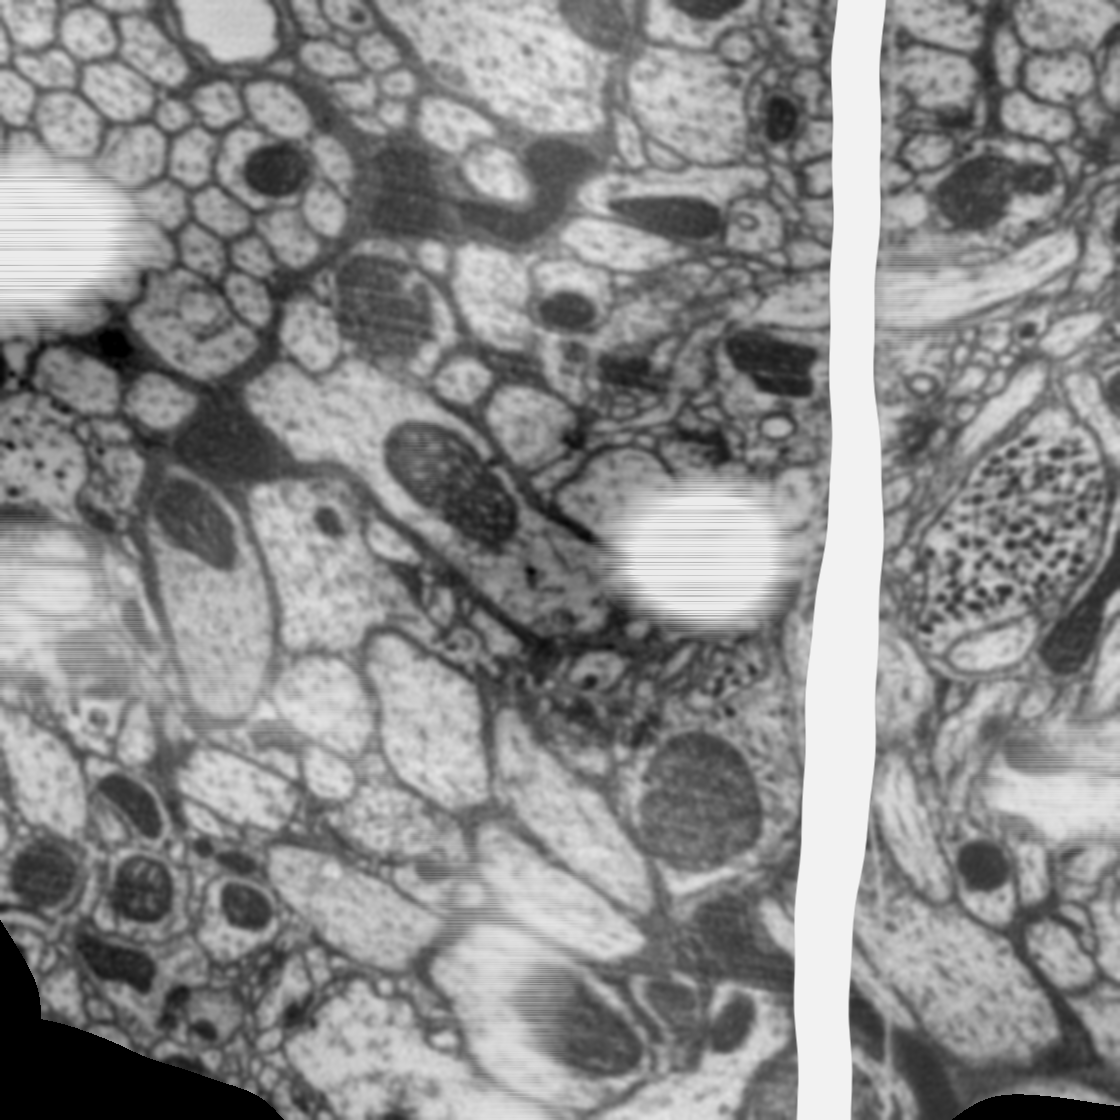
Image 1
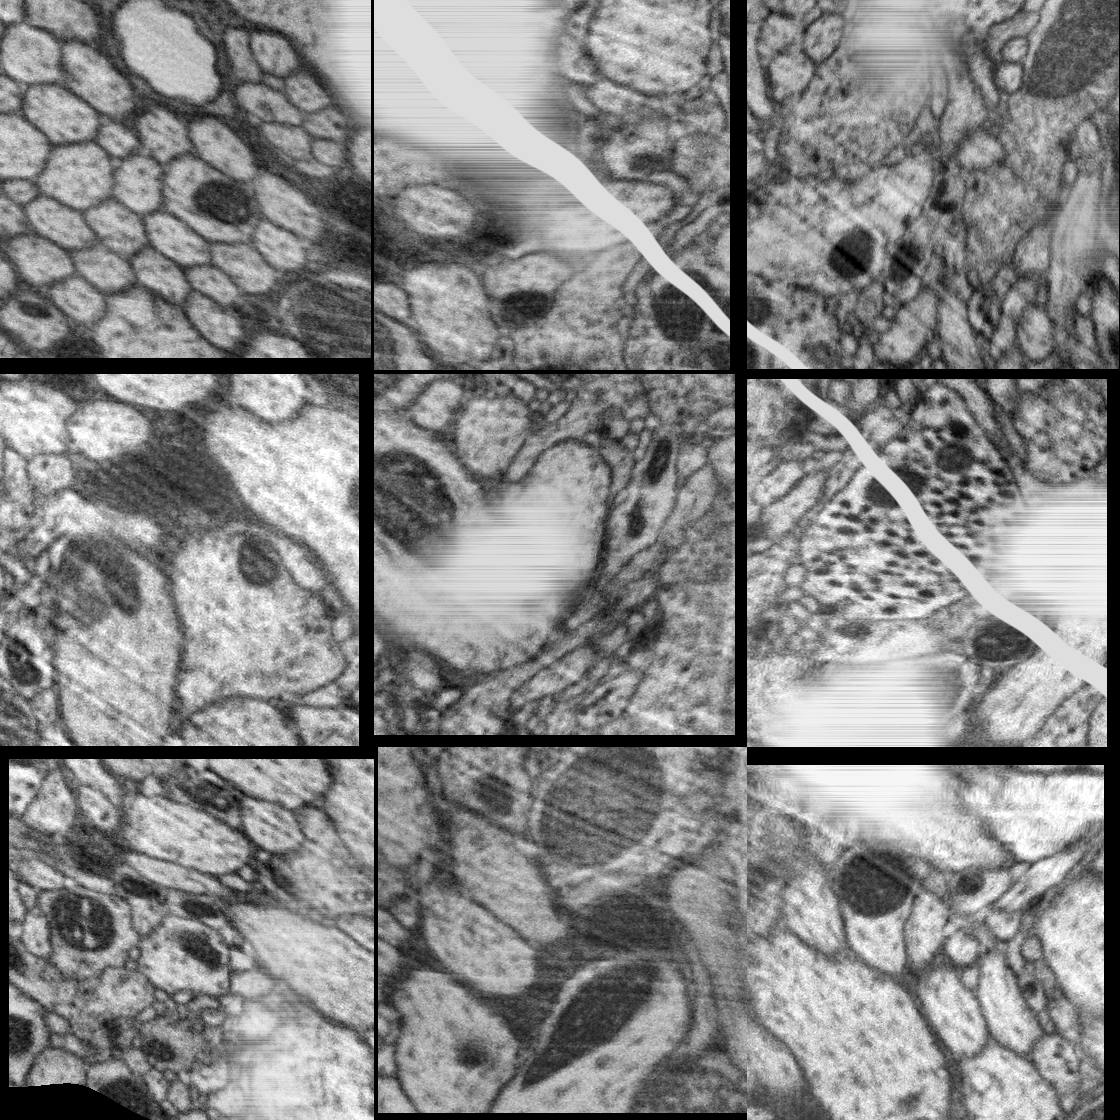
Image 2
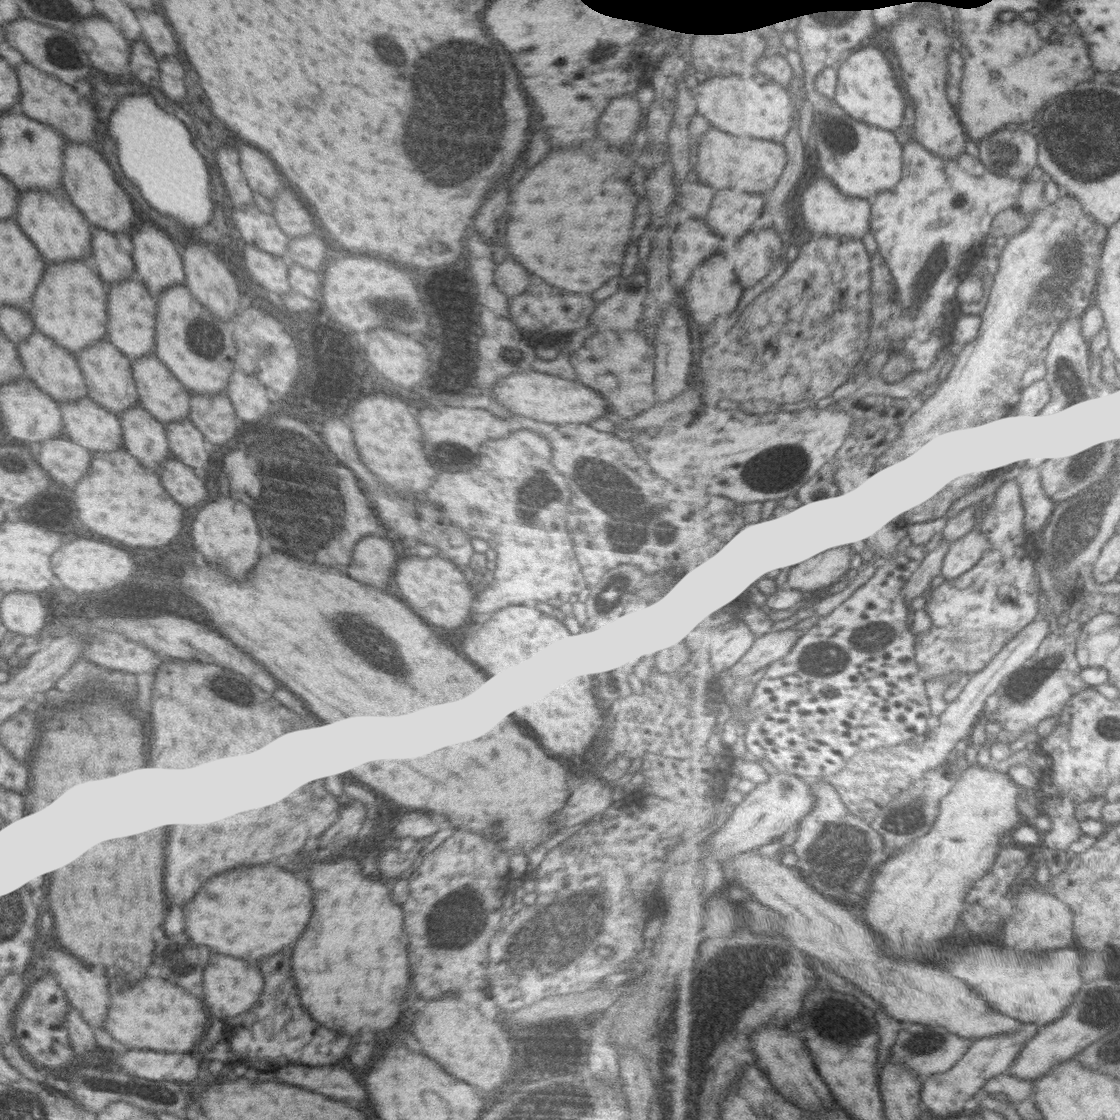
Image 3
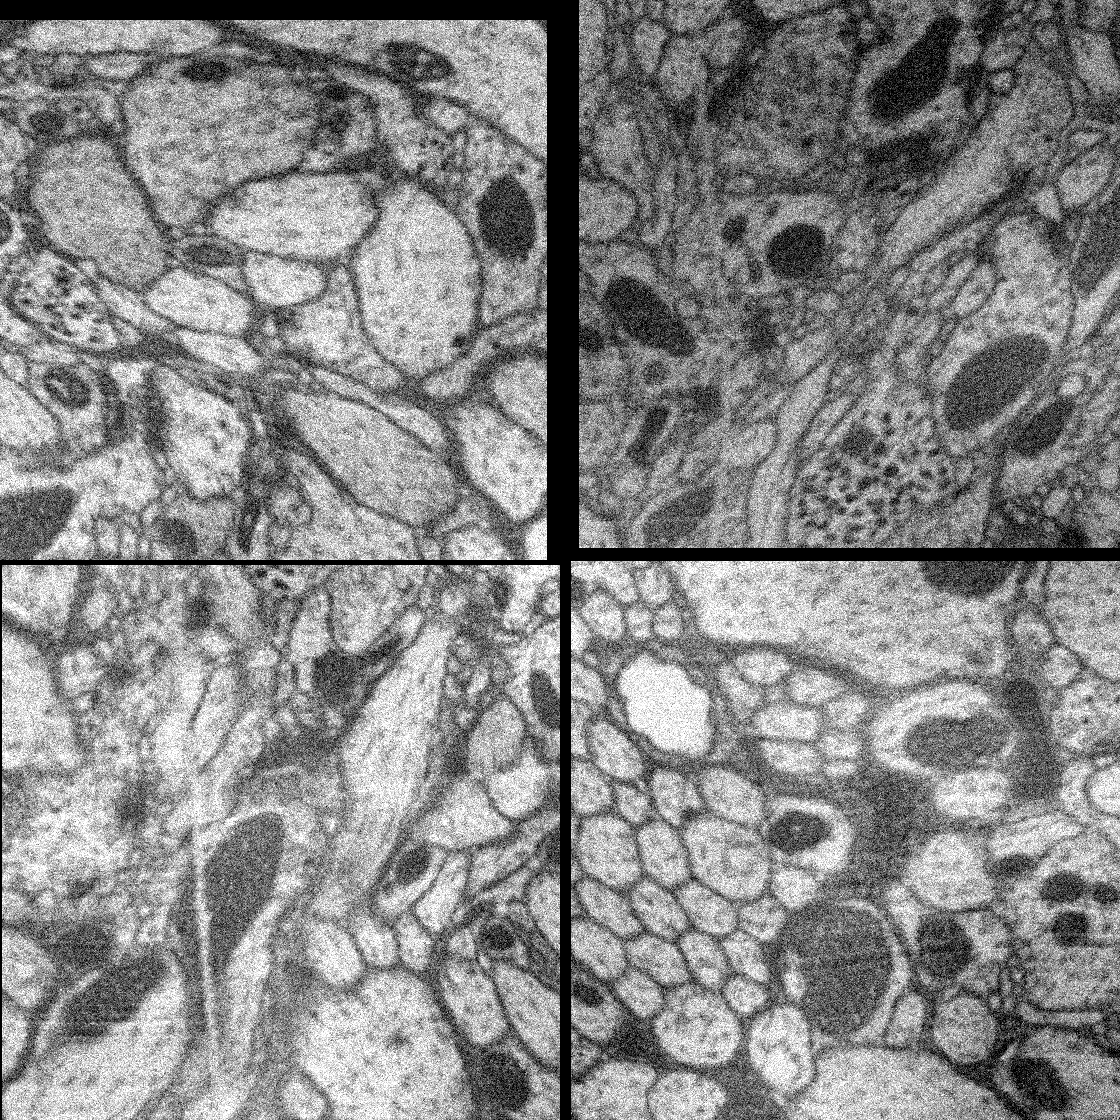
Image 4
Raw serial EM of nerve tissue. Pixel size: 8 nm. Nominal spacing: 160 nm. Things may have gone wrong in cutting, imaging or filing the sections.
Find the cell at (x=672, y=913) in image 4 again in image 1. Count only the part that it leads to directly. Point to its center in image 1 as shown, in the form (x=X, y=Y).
(x=160, y=201)

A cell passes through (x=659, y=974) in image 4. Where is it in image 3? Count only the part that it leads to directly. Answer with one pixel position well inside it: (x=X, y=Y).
(x=92, y=429)

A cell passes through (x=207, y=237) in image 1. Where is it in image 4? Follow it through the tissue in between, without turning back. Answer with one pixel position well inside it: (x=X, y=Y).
(x=693, y=949)

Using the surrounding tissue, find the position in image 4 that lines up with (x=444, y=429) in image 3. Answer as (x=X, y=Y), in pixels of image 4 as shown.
(x=1005, y=845)

